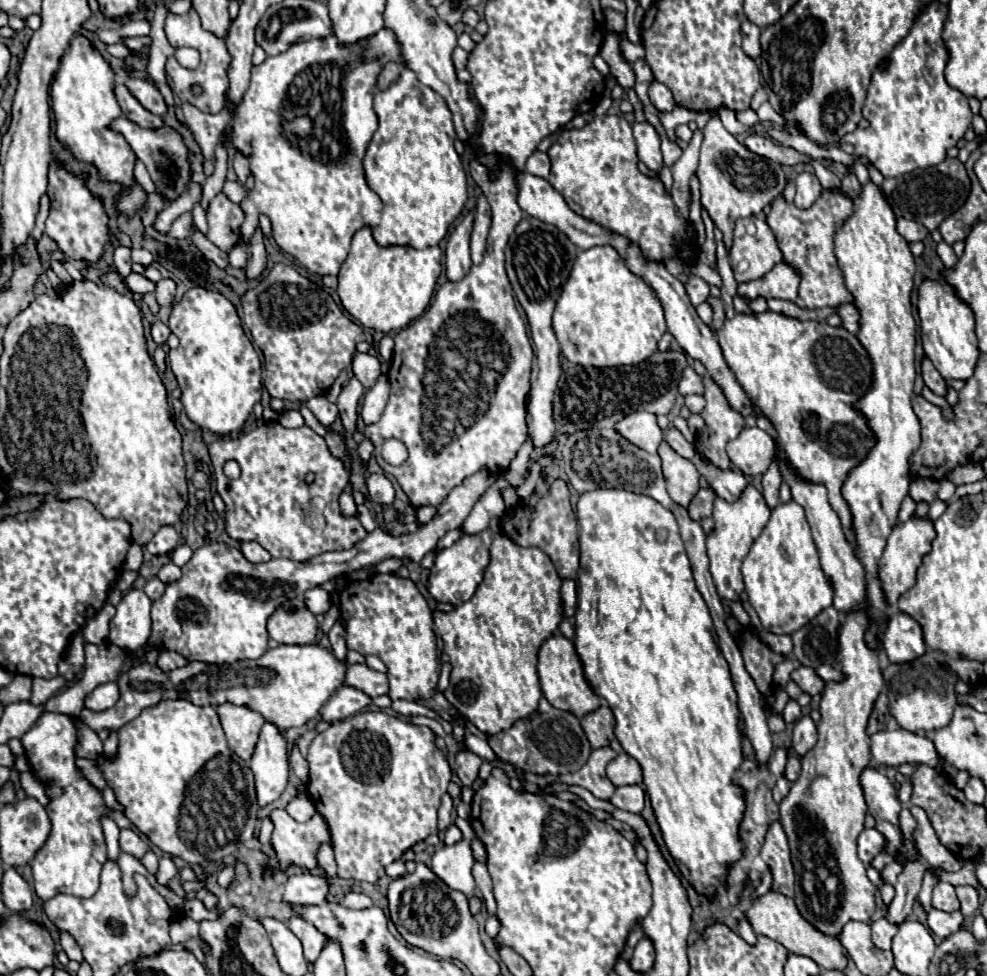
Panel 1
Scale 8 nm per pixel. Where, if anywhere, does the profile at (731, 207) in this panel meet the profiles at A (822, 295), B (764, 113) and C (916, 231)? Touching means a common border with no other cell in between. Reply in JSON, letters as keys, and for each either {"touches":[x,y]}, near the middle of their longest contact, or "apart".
{"A":{"touches":[772,201]},"B":"apart","C":"apart"}

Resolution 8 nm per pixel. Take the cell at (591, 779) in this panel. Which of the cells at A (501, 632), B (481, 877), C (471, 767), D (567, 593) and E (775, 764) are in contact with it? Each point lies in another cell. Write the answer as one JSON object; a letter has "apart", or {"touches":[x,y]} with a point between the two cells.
{"A":"apart","B":"apart","C":"apart","D":"apart","E":"apart"}

